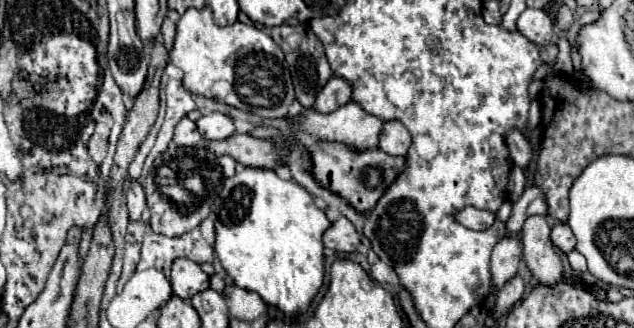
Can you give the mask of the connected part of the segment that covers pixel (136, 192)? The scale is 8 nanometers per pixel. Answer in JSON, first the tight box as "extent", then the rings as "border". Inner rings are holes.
{"extent":[126,179,146,219],"border":[[[136,179],[130,181],[130,187],[126,191],[126,199],[128,199],[130,219],[140,219],[140,215],[146,207],[146,195],[144,195],[144,189],[142,189],[140,181],[136,181]]]}

